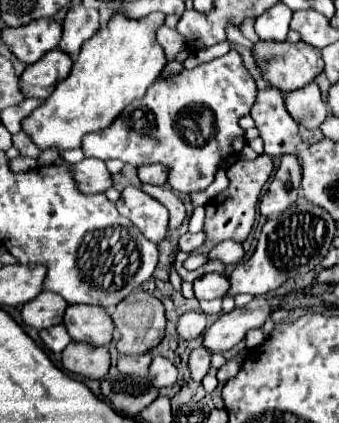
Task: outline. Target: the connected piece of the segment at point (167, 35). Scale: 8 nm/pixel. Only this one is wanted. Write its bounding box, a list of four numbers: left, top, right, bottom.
[157,24,187,62]

